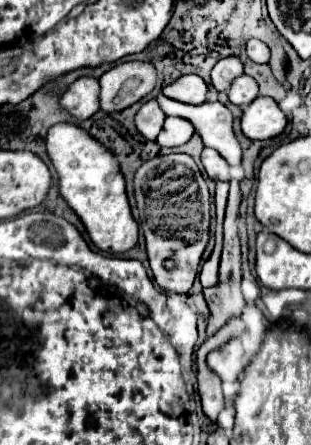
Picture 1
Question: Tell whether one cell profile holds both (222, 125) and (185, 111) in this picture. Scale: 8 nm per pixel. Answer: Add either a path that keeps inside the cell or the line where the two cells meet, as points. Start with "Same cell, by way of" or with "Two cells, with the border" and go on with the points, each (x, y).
Same cell, by way of (204, 118)

